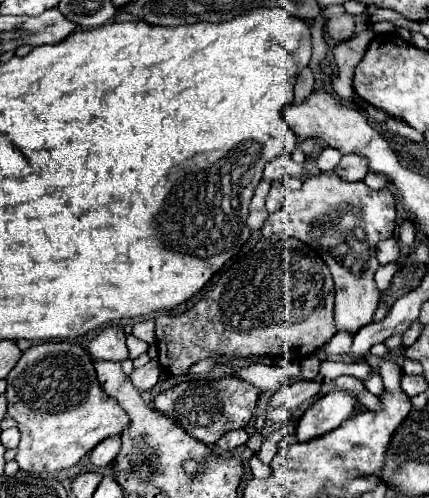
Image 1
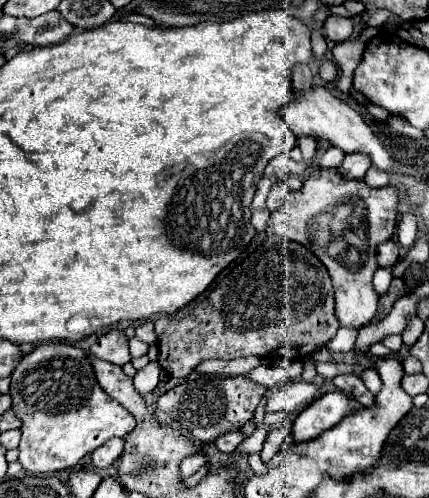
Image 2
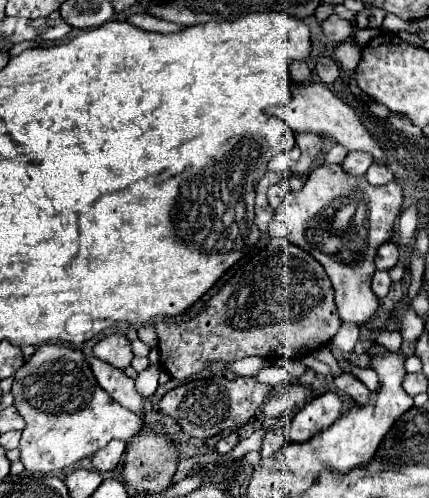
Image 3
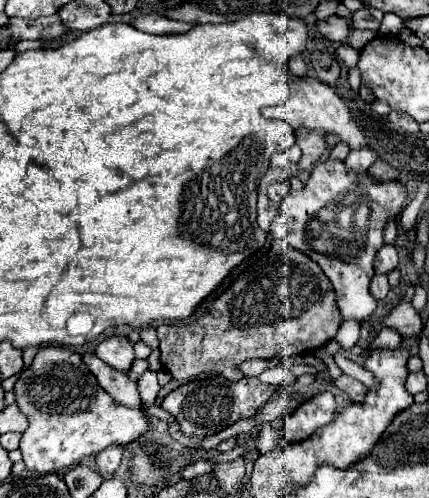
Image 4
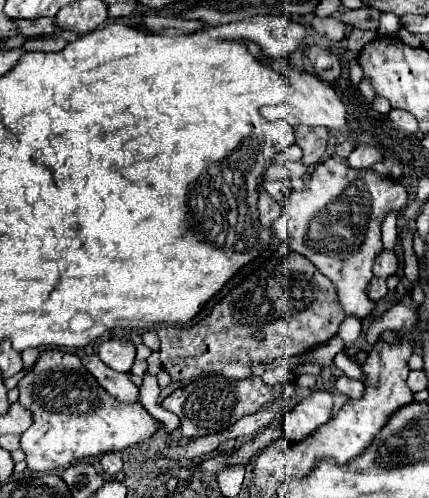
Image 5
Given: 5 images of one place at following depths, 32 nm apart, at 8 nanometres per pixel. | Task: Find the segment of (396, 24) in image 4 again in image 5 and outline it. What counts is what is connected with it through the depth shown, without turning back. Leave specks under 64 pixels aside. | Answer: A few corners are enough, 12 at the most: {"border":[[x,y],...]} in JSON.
{"border":[[382,12],[377,34],[396,36],[402,25],[392,12]]}

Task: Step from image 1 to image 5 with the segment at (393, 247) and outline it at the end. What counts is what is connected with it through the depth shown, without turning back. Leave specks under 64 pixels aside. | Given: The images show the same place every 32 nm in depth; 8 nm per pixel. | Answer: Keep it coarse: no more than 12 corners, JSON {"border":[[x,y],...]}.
{"border":[[382,250],[374,264],[374,276],[396,274],[398,260],[392,250]]}

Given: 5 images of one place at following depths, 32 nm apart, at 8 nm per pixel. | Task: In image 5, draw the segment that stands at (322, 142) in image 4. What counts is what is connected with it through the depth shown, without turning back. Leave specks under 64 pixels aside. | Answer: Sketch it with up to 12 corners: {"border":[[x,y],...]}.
{"border":[[294,128],[302,162],[314,166],[328,148],[326,128]]}

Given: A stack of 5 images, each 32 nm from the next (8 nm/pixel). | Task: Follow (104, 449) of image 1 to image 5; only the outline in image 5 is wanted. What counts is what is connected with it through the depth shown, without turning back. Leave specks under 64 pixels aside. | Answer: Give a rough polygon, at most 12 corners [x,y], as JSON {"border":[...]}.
{"border":[[118,452],[104,454],[100,464],[104,474],[118,474],[122,458]]}

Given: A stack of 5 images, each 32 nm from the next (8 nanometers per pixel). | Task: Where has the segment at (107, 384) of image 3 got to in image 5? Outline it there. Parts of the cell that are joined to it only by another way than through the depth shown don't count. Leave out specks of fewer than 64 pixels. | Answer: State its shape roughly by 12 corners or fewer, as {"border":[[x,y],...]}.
{"border":[[98,354],[82,356],[84,368],[120,402],[136,402],[128,374],[108,368]]}

